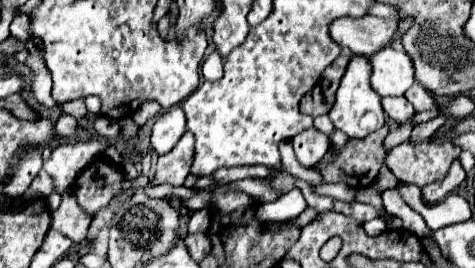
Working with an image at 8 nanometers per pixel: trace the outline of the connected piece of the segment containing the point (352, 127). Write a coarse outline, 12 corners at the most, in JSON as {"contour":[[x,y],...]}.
{"contour":[[352,56],[328,112],[350,140],[384,126],[370,64]]}

